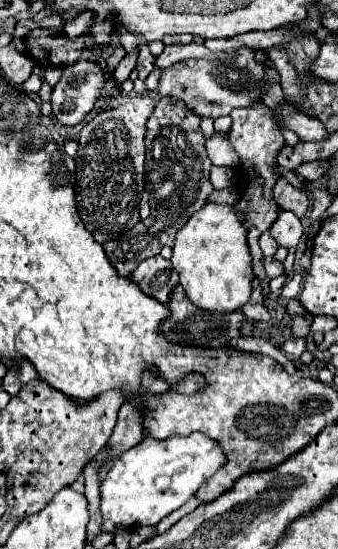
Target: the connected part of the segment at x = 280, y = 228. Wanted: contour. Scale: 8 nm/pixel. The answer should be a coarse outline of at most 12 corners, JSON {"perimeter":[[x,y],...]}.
{"perimeter":[[280,211],[270,235],[296,253],[302,223],[292,211]]}

